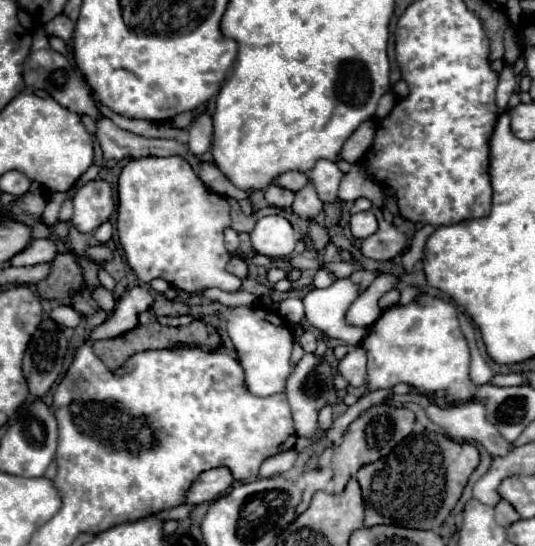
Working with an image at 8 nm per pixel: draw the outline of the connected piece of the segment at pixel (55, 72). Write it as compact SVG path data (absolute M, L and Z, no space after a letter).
M44 43L42 47L34 47L34 51L30 53L32 57L28 59L28 69L24 73L26 77L26 85L32 87L32 89L42 89L46 91L50 97L54 97L62 107L68 107L70 111L76 111L78 115L88 115L92 117L94 121L102 117L102 113L98 111L94 99L90 97L88 89L82 85L80 77L76 75L76 71L72 69L70 61L62 55L62 53L56 53L50 49L48 43Z

